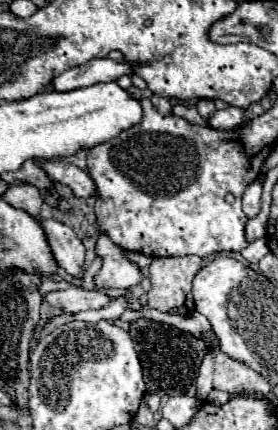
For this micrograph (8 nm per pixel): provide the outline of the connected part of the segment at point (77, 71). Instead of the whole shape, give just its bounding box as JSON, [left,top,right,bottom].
[50,58,132,90]

